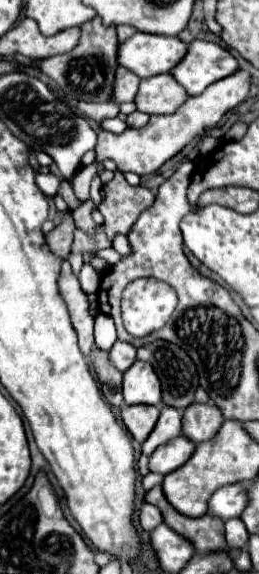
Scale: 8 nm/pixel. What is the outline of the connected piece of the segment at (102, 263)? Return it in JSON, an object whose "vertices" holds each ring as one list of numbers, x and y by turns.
{"vertices":[[97,251,95,253,91,253,91,257,89,257,89,263,91,263,91,267,99,273,99,275,105,275,105,273,109,273,111,271,111,263,107,263,105,259,101,259,99,255,97,255]]}

